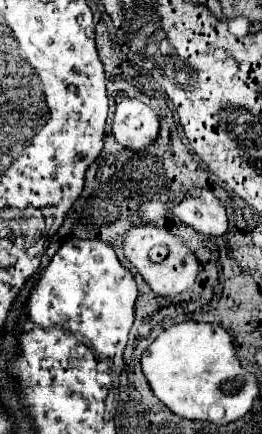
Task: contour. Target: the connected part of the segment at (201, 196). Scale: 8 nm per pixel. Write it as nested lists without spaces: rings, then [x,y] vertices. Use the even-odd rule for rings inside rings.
[[[195,188],[177,206],[181,222],[193,226],[197,232],[207,236],[221,236],[227,232],[227,214],[211,190]]]

